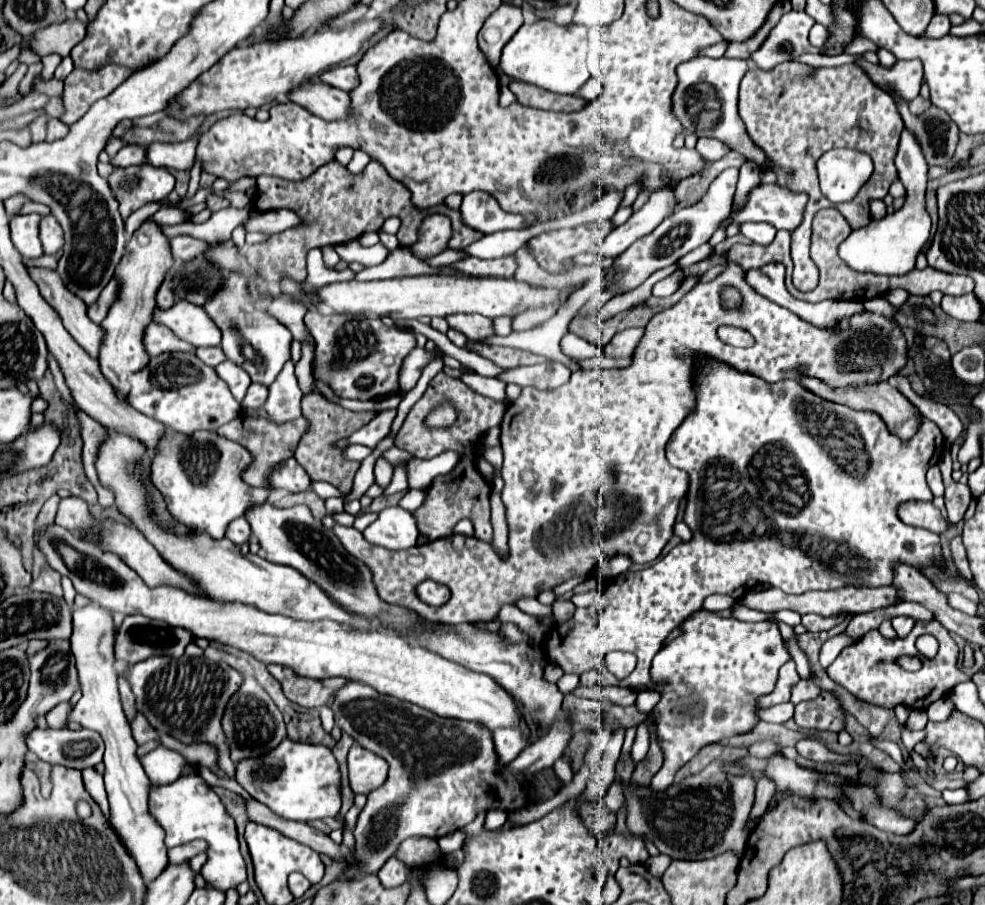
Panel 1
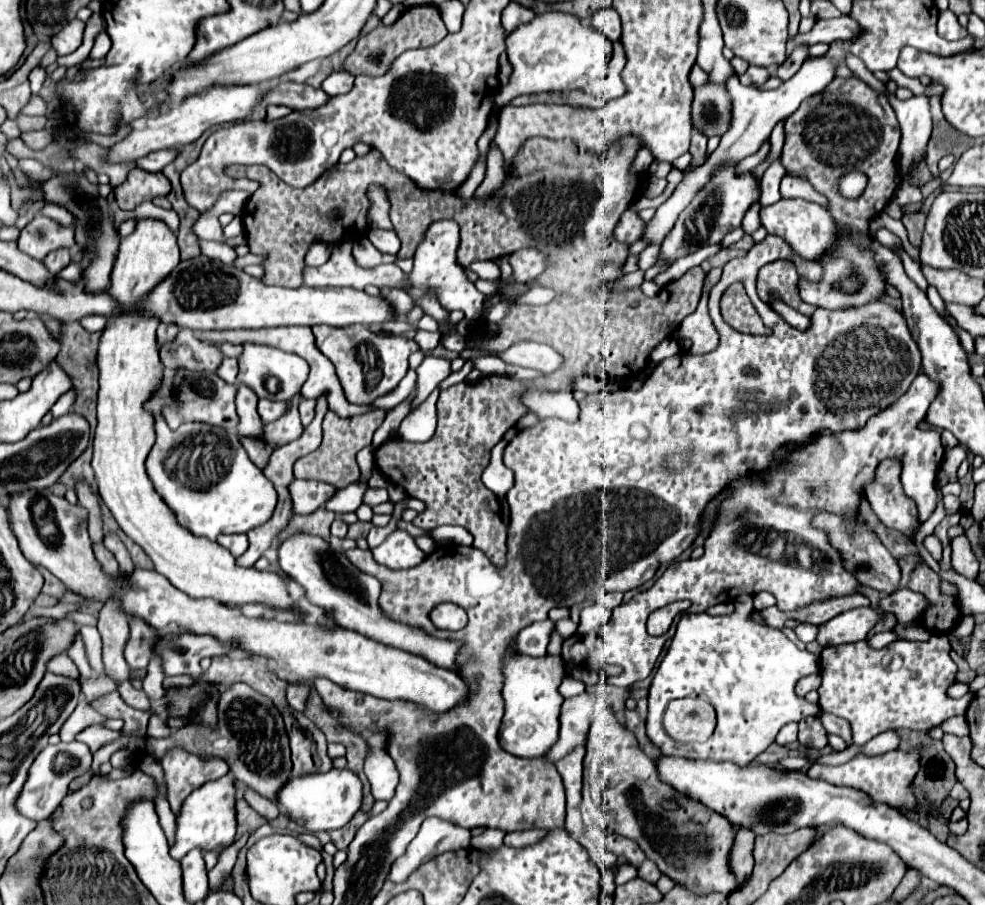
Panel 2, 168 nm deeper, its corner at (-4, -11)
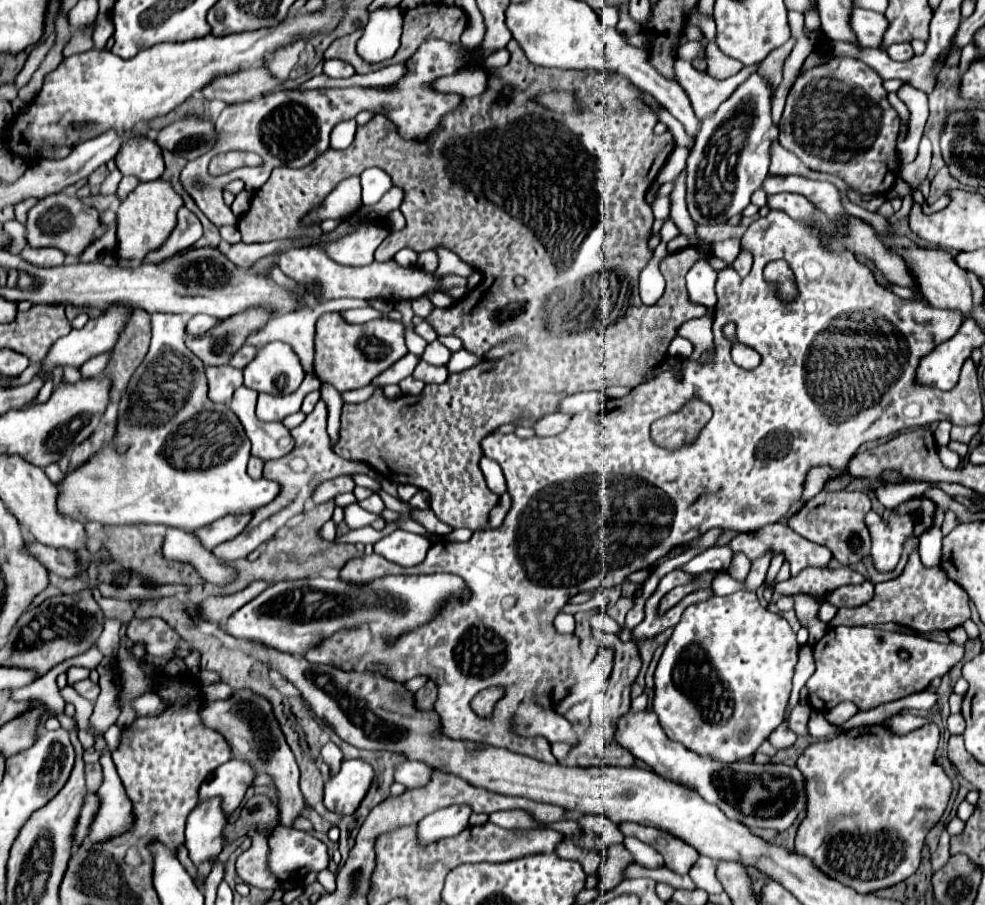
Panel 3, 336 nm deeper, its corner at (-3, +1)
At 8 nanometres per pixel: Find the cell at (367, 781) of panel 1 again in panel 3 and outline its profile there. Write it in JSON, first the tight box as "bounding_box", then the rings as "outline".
{"bounding_box":[395,759,433,789],"outline":[[[405,759],[401,765],[395,767],[395,781],[403,783],[409,789],[415,789],[415,787],[423,787],[431,779],[431,773],[433,771],[425,763]]]}

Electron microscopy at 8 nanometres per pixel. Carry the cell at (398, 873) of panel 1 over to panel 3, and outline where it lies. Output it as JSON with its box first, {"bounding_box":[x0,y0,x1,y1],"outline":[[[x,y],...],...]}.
{"bounding_box":[419,805,471,845],"outline":[[[449,805],[437,809],[419,821],[419,841],[425,845],[461,833],[469,825],[471,813],[469,805]]]}

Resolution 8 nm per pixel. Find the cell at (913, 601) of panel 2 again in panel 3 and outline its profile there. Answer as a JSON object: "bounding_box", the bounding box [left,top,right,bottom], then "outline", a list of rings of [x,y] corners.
{"bounding_box":[827,581,873,607],"outline":[[[865,581],[861,585],[845,585],[827,595],[827,601],[835,607],[857,607],[865,605],[873,598],[873,583]]]}

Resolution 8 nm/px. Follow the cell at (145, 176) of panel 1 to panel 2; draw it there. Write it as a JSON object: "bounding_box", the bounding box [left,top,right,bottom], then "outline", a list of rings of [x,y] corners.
{"bounding_box":[114,169,172,211],"outline":[[[132,169],[128,179],[114,189],[114,199],[122,211],[132,211],[144,201],[154,197],[166,197],[172,185],[162,173],[148,173],[142,169]]]}

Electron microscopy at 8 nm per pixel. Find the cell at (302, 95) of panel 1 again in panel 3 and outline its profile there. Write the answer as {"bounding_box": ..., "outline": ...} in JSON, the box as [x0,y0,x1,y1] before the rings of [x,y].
{"bounding_box":[205,65,281,103],"outline":[[[265,65],[249,67],[245,71],[237,71],[237,75],[225,75],[225,79],[215,79],[205,87],[205,99],[221,99],[225,103],[241,103],[257,99],[259,93],[269,93],[277,89],[281,83],[271,77]]]}

